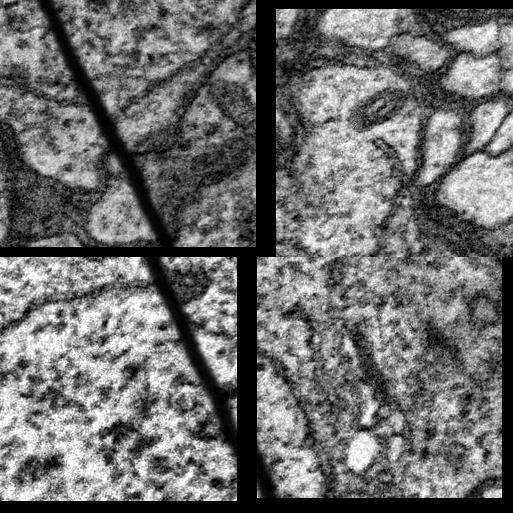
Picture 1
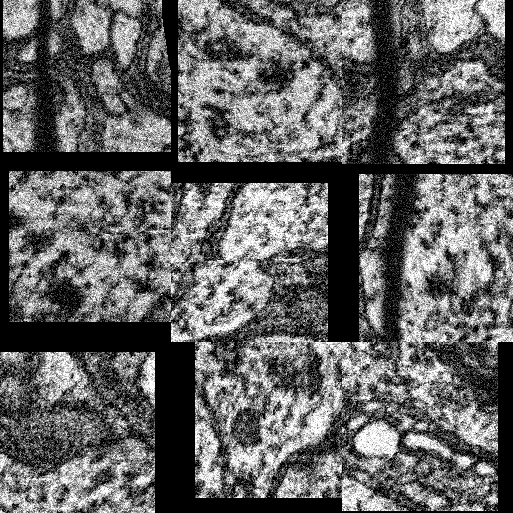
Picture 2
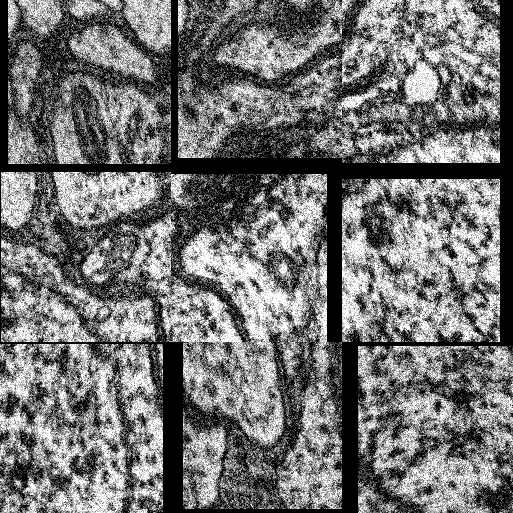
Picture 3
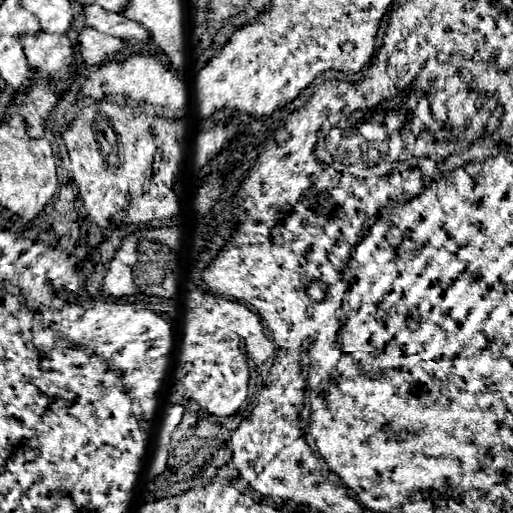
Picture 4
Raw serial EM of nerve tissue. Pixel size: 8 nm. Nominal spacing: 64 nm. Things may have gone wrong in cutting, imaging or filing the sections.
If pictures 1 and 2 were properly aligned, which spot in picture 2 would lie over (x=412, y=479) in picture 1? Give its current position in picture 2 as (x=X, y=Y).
(x=358, y=381)

